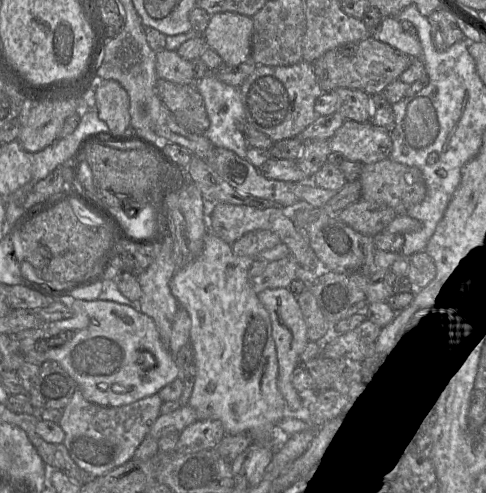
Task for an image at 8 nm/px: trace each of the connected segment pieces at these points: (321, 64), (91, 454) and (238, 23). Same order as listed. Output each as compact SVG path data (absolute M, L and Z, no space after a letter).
M371 36L327 51L312 63L312 67L323 92L349 88L374 96L382 94L388 84L398 79L410 62L411 57Z
M77 388L62 410L59 426L65 433L64 446L73 461L91 477L99 477L133 459L134 453L161 415L163 401L158 394L144 397L129 405L100 406L88 402Z
M220 12L211 15L203 37L208 47L223 59L224 65L237 66L251 59L253 18L235 12Z

